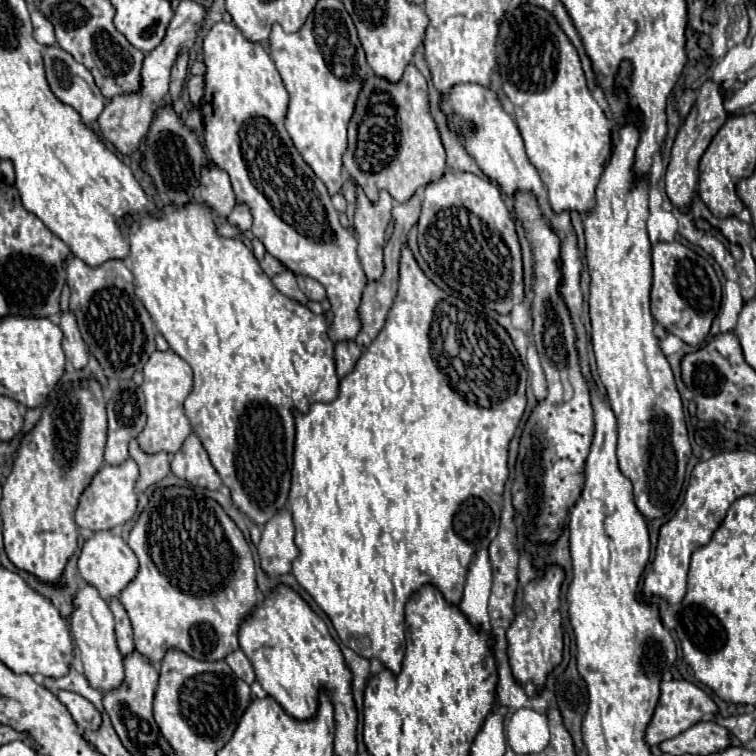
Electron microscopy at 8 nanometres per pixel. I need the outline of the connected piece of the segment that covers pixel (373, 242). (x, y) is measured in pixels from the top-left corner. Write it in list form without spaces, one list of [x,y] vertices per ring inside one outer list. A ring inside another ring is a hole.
[[[358,190],[358,208],[354,216],[354,230],[358,236],[358,256],[368,280],[380,280],[384,274],[384,246],[386,228],[392,222],[392,198],[388,192],[380,192],[376,204],[372,204],[362,190]]]

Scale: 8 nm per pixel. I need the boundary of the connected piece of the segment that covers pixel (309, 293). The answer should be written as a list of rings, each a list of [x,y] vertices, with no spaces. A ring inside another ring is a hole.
[[[298,276],[298,286],[302,288],[304,296],[308,300],[314,300],[314,302],[322,302],[326,298],[326,290],[320,282],[316,282],[314,278],[306,278],[306,276]]]

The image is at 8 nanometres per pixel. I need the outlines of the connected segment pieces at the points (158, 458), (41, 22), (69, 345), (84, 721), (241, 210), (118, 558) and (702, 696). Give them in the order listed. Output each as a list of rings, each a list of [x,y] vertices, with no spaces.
[[[132,440],[132,444],[130,444],[130,458],[134,458],[134,462],[140,468],[140,478],[136,482],[136,488],[140,492],[158,484],[160,480],[164,480],[170,474],[170,456],[164,452],[148,456],[138,448],[136,440]]]
[[[32,8],[32,24],[34,24],[34,38],[40,44],[44,44],[44,46],[54,46],[56,44],[52,22],[38,8]]]
[[[66,312],[60,316],[60,328],[64,332],[64,340],[62,340],[62,348],[64,348],[64,354],[66,358],[72,362],[72,366],[76,370],[82,370],[86,368],[88,364],[88,348],[78,332],[78,326],[76,326],[76,320],[72,316],[72,312]]]
[[[60,690],[56,692],[58,700],[68,708],[68,712],[72,714],[74,722],[82,728],[82,730],[96,730],[100,726],[100,712],[92,706],[92,702],[88,702],[86,698],[82,698],[80,694],[74,692],[66,692]]]
[[[238,204],[232,210],[232,214],[228,216],[228,224],[230,226],[238,226],[242,232],[250,230],[250,226],[252,226],[252,214],[250,214],[250,210],[244,204]]]
[[[94,532],[94,538],[84,542],[82,554],[78,558],[78,570],[84,582],[92,584],[100,596],[110,602],[112,598],[118,598],[120,592],[136,578],[138,572],[138,560],[134,552],[128,548],[128,544],[120,538],[116,532]]]
[[[670,680],[670,682],[662,682],[660,686],[662,686],[662,694],[660,694],[656,712],[652,716],[652,722],[648,724],[648,730],[646,730],[646,742],[650,746],[670,740],[680,732],[688,730],[692,724],[698,724],[700,720],[704,720],[704,716],[710,720],[718,712],[718,706],[712,702],[712,698],[688,680]]]

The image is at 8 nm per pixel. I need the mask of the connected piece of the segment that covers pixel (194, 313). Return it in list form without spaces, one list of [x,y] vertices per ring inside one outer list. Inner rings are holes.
[[[192,200],[190,204],[186,204],[182,208],[170,204],[160,212],[160,218],[142,216],[140,220],[136,220],[130,226],[128,240],[130,240],[130,258],[132,258],[132,274],[134,274],[136,296],[144,302],[144,308],[150,312],[158,332],[170,344],[170,350],[176,352],[182,360],[186,360],[190,364],[190,368],[194,370],[194,388],[192,388],[192,394],[184,402],[184,412],[186,412],[186,416],[192,424],[192,430],[198,434],[200,442],[204,444],[204,448],[210,456],[210,462],[214,464],[216,472],[220,474],[224,486],[230,490],[230,498],[232,498],[234,506],[238,506],[238,510],[242,514],[246,514],[256,526],[264,526],[272,516],[276,516],[276,512],[284,510],[286,504],[288,504],[290,476],[292,476],[292,444],[294,444],[294,436],[296,436],[296,424],[294,424],[296,420],[294,420],[292,410],[300,412],[302,402],[314,404],[314,402],[336,400],[336,392],[340,390],[338,388],[340,378],[336,374],[336,364],[334,364],[334,342],[328,338],[326,318],[312,314],[300,302],[280,294],[274,288],[274,284],[270,282],[270,278],[262,272],[254,254],[240,240],[222,238],[222,236],[216,234],[210,208],[204,206],[204,204],[198,204],[196,200]]]

